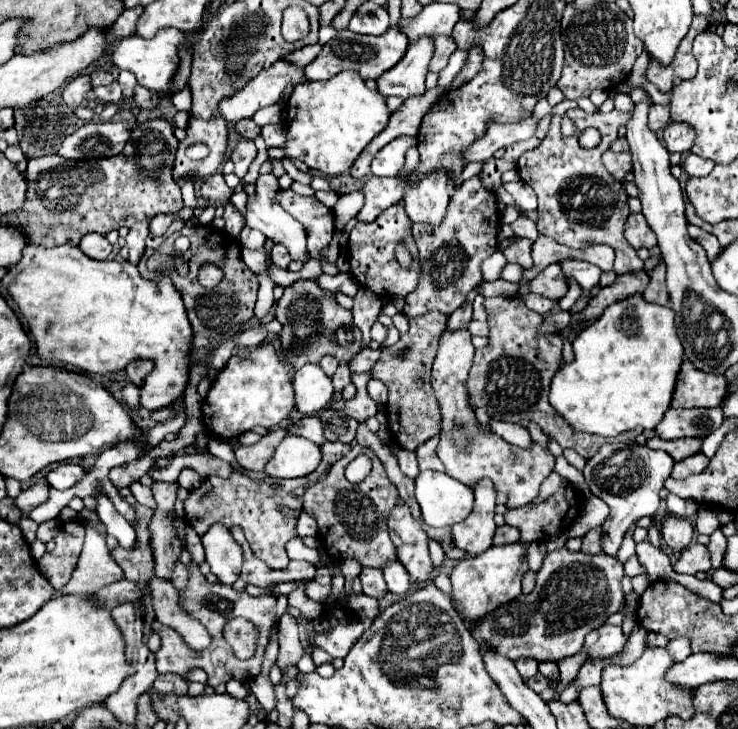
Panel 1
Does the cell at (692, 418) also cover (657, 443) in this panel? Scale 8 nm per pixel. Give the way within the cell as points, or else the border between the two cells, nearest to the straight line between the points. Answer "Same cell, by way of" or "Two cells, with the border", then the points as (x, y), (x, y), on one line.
Two cells, with the border (655, 434), (658, 434), (661, 438), (664, 439), (679, 439), (693, 437), (700, 438), (703, 440)

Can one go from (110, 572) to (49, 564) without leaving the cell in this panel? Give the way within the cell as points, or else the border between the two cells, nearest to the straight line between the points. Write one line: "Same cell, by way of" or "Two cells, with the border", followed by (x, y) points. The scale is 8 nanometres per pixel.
Two cells, with the border (55, 591), (59, 591), (65, 587), (65, 584), (69, 583), (71, 574), (76, 568), (76, 563), (83, 549), (85, 529), (83, 525), (76, 521)

